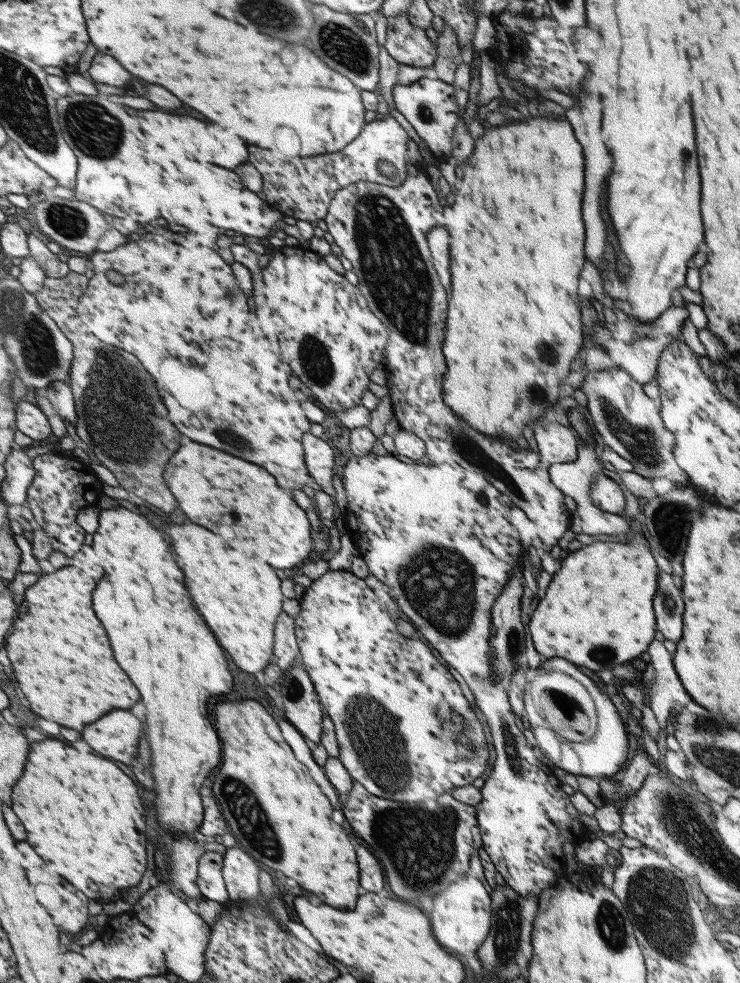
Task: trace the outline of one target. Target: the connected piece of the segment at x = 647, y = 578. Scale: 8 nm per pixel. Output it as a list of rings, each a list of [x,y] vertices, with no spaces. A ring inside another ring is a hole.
[[[636,525],[633,528],[633,534],[629,534],[632,540],[626,537],[624,546],[608,541],[596,542],[592,546],[580,548],[578,552],[572,552],[566,560],[562,560],[562,568],[554,574],[546,598],[540,600],[538,608],[532,614],[532,622],[528,626],[534,646],[544,658],[554,658],[554,656],[566,658],[578,666],[586,666],[598,672],[598,670],[610,670],[617,664],[631,662],[642,652],[647,652],[656,634],[652,600],[656,596],[658,568],[654,556],[650,554],[643,531]],[[614,552],[624,552],[624,556],[638,556],[638,558],[612,558]]]

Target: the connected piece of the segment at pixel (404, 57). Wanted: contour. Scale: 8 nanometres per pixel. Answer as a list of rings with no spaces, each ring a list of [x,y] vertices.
[[[406,12],[388,16],[386,50],[399,64],[418,69],[432,67],[437,57],[437,47],[426,31],[414,26]]]

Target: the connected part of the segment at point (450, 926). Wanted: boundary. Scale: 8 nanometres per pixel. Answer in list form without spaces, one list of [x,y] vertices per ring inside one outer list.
[[[465,872],[458,882],[450,884],[450,888],[434,897],[434,910],[430,920],[434,920],[434,932],[438,932],[438,940],[446,944],[448,950],[458,952],[462,956],[476,954],[490,932],[492,916],[491,896],[484,884]]]

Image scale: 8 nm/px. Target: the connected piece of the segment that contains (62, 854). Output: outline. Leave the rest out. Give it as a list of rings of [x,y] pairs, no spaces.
[[[62,740],[36,742],[32,744],[32,756],[26,774],[14,790],[14,806],[18,810],[18,816],[24,820],[24,824],[30,830],[28,842],[52,866],[56,866],[56,870],[62,876],[66,876],[80,890],[90,894],[90,898],[114,900],[114,896],[142,884],[144,874],[150,868],[146,804],[140,796],[138,784],[116,762],[96,754],[84,754]]]

